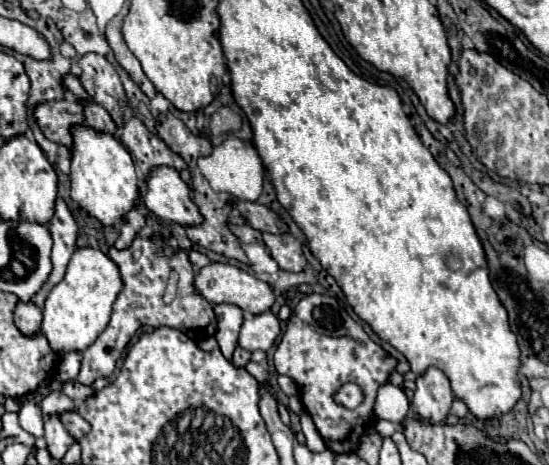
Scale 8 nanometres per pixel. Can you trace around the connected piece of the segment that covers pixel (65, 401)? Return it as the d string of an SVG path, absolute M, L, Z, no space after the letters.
M51 392L49 396L45 396L41 402L41 412L43 416L51 416L51 414L63 414L63 412L69 412L69 410L75 410L73 406L73 400L69 396L65 396L63 392Z

